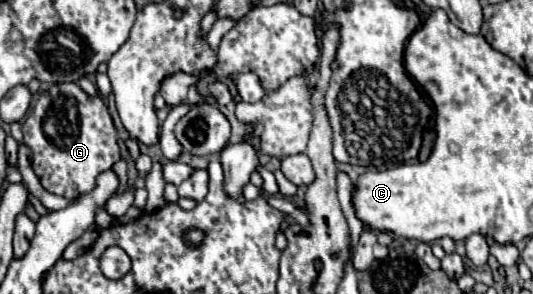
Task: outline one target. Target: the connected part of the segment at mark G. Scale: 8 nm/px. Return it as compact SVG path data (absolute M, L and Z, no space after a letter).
M61 83L43 91L23 121L23 137L31 149L33 171L41 185L49 193L69 199L91 191L97 175L121 159L117 129L105 101L101 97L89 97L77 83Z

